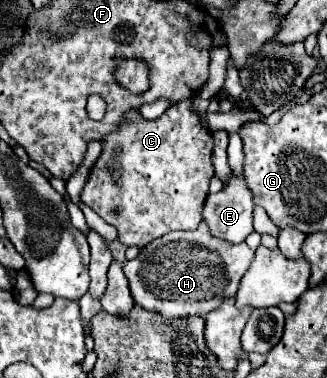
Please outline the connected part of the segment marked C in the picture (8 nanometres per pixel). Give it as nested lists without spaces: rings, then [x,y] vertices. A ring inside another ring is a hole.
[[[180,101],[168,107],[164,115],[154,121],[144,119],[138,111],[128,113],[118,131],[102,139],[102,145],[104,151],[92,167],[88,183],[82,191],[82,201],[90,209],[94,209],[106,223],[118,229],[118,239],[124,245],[136,245],[142,249],[168,231],[192,231],[198,227],[198,223],[202,221],[200,213],[208,197],[208,183],[214,175],[214,167],[210,163],[212,135],[200,125],[198,115],[192,111],[192,101]]]

